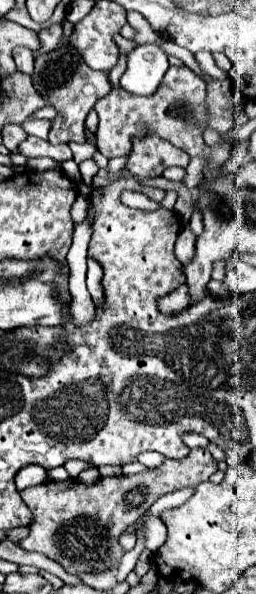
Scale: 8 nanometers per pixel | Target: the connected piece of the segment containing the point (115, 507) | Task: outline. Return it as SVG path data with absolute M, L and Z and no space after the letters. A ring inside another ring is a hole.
M193 448L187 457L167 460L165 464L153 470L145 470L131 476L101 478L101 488L99 480L95 484L65 480L45 482L41 486L21 490L19 494L23 502L31 508L35 524L31 526L29 536L19 540L17 544L27 552L41 552L47 558L59 562L69 574L103 572L117 568L123 556L119 548L119 536L125 532L125 528L145 516L159 496L187 486L197 486L209 480L213 472L217 472L215 458L206 448ZM81 528L87 528L87 532L81 532Z

